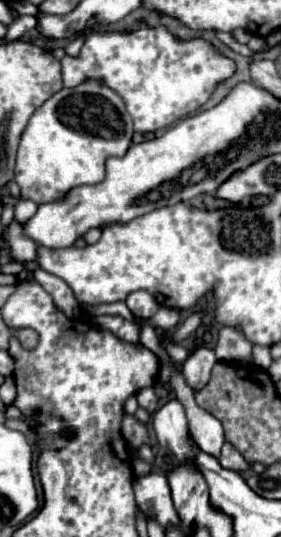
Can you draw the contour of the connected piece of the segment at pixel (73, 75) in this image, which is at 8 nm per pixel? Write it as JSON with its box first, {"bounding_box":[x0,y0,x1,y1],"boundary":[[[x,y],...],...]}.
{"bounding_box":[61,26,235,132],"boundary":[[[143,26],[131,34],[93,34],[85,40],[77,58],[61,60],[65,88],[79,86],[87,78],[101,78],[115,90],[133,118],[137,132],[155,132],[171,126],[207,102],[215,86],[235,72],[235,62],[223,58],[209,42],[179,40],[165,28]]]}

